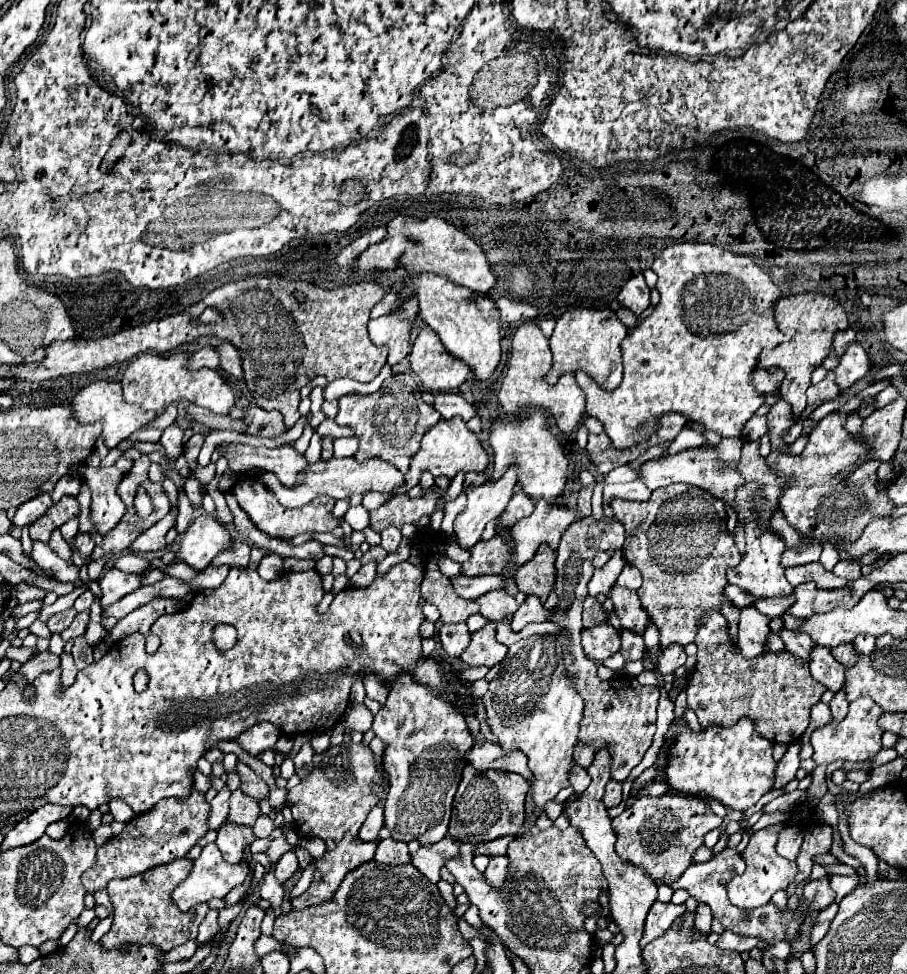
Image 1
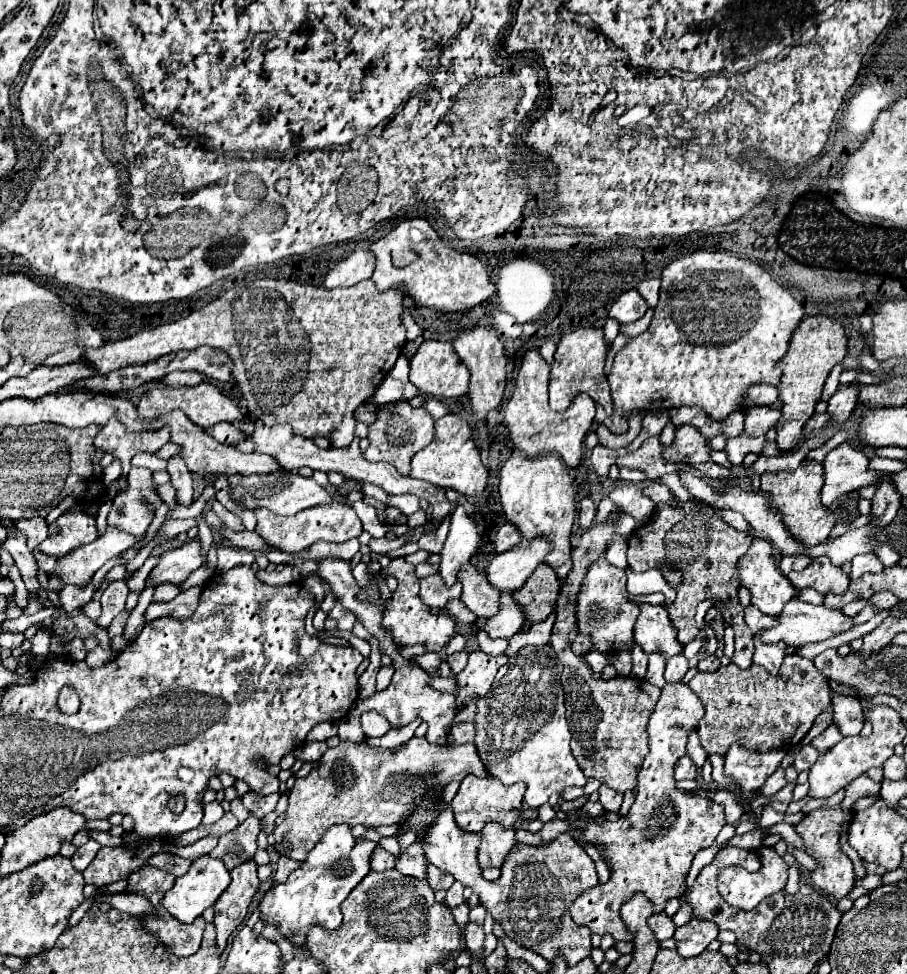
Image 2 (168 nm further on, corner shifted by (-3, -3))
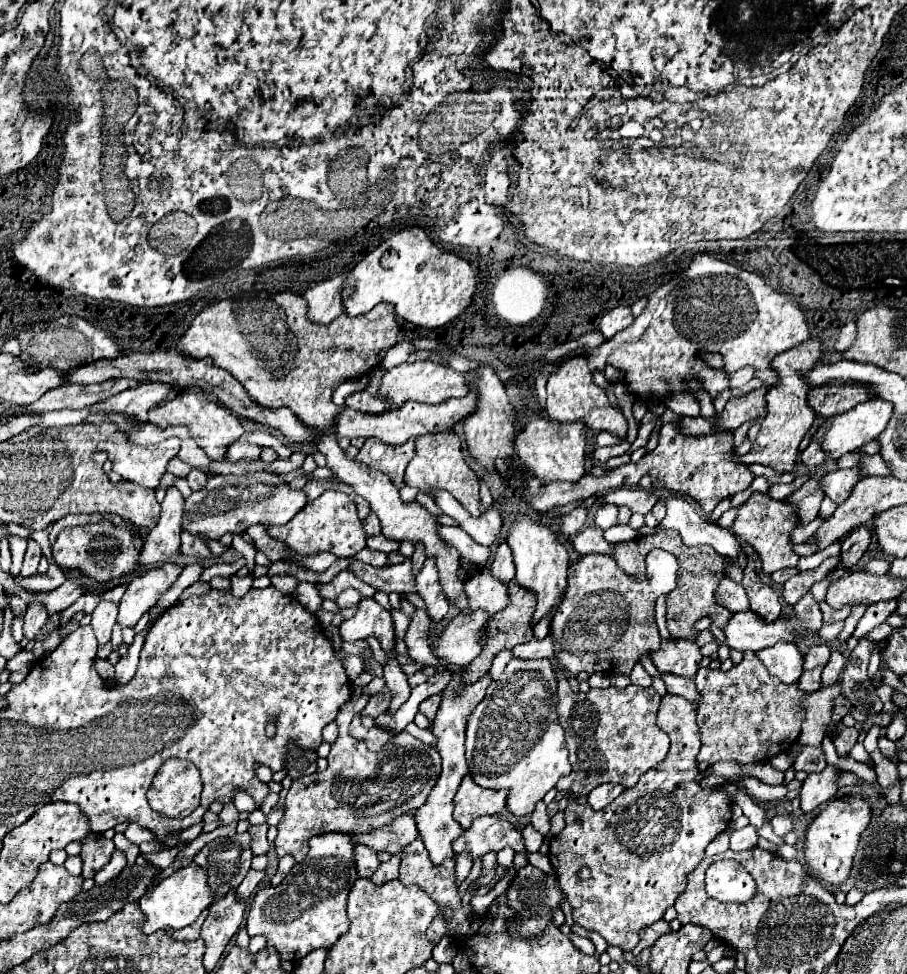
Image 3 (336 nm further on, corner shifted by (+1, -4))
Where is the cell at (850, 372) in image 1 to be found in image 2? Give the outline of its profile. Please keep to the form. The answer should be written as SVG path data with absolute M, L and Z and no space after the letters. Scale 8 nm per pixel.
M846 384L840 386L832 398L828 400L828 412L834 416L834 422L842 422L850 416L858 400L858 386L856 384Z

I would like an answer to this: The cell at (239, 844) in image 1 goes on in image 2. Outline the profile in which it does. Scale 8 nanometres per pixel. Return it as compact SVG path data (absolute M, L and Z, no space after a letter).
M254 860L242 862L230 874L232 874L232 884L220 896L220 902L216 902L216 906L214 906L216 942L218 942L220 952L224 950L228 936L244 922L248 904L252 902L252 896L256 894L258 886L260 886Z

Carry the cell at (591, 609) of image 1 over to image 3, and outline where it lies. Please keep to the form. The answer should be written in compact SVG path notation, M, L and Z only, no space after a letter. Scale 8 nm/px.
M654 549L646 557L646 577L642 581L636 581L630 575L624 575L620 567L616 567L616 561L610 555L584 555L576 563L576 573L568 581L568 595L564 597L564 603L556 609L552 623L550 623L550 635L554 637L554 651L556 651L556 665L562 671L568 671L572 675L578 675L580 671L586 671L588 675L594 673L622 673L630 675L632 667L640 663L644 655L650 655L652 651L658 651L662 647L658 627L654 621L654 605L660 595L670 593L676 587L676 559L672 553Z

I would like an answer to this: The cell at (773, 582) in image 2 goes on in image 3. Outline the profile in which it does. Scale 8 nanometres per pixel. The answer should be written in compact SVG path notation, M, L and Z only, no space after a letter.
M750 559L748 561L748 567L744 569L744 579L742 579L742 587L746 589L748 593L748 599L750 599L750 609L760 615L766 623L772 623L778 619L780 615L780 599L778 599L778 593L764 585L758 575L756 575L756 569L754 569L754 561Z

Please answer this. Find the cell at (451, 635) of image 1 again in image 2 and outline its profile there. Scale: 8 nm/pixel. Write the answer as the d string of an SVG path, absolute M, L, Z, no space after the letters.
M460 650L460 652L454 652L454 654L448 656L448 664L450 664L450 668L452 668L454 674L460 674L464 670L466 658L468 658L468 652L466 650Z

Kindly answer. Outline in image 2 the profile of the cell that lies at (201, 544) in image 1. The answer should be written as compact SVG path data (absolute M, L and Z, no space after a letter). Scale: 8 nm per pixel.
M198 538L188 540L184 546L168 550L162 554L158 566L152 570L150 578L154 584L162 582L184 582L194 570L198 570L204 564L202 556L202 544Z

